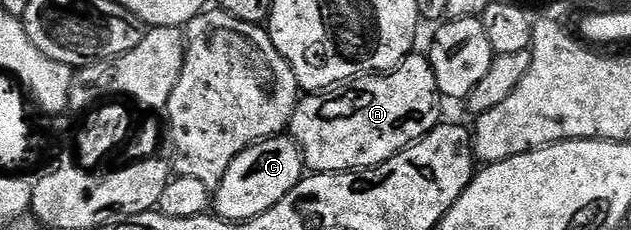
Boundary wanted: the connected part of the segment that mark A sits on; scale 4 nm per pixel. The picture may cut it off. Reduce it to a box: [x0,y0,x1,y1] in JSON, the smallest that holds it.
[290,52,441,174]

